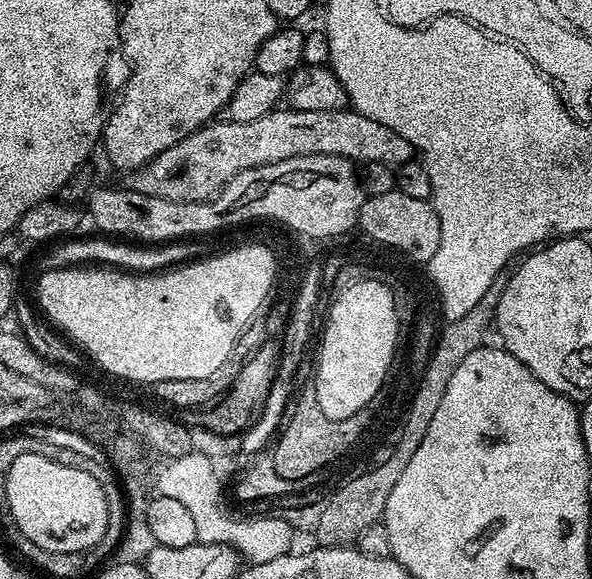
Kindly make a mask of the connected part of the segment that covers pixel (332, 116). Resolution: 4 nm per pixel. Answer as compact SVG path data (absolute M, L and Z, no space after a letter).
M277 108L253 122L216 120L195 130L189 138L166 148L139 170L131 171L131 189L139 194L175 202L210 202L225 184L243 170L271 166L309 156L342 156L357 164L381 162L393 168L413 161L410 140L398 136L394 128L378 124L351 108L298 110Z

